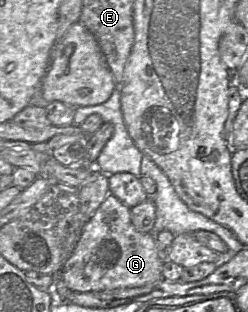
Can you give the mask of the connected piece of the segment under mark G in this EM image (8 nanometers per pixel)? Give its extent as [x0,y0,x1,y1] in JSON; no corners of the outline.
[60,193,163,292]

